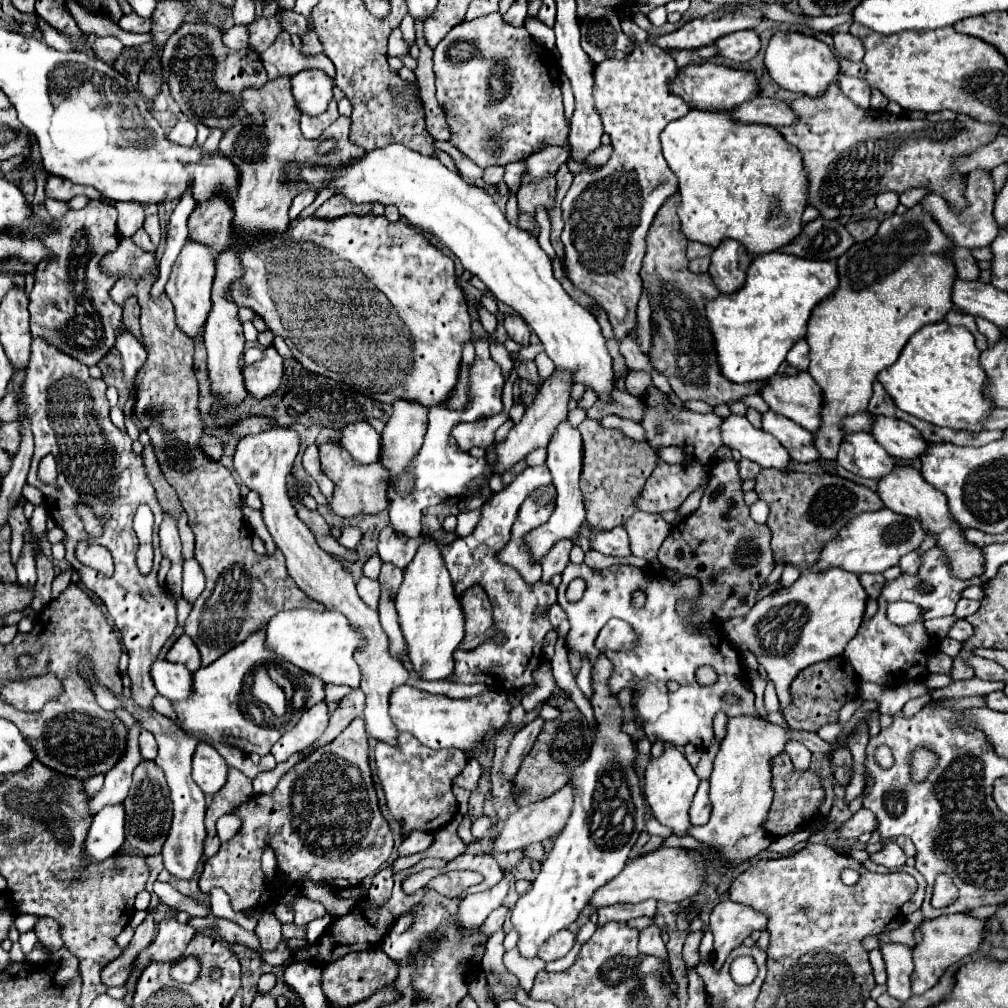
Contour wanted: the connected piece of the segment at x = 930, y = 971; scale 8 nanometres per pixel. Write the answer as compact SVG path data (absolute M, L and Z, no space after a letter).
M948 914L934 920L924 920L920 924L920 930L924 934L924 942L914 948L914 972L912 972L912 994L924 994L928 988L936 984L940 974L958 962L964 956L970 956L978 950L984 934L984 922L970 916L970 914Z

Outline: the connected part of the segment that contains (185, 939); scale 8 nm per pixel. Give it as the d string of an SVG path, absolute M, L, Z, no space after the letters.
M172 912L172 916L162 918L162 922L158 924L158 936L154 938L154 942L148 944L148 948L144 948L144 952L140 952L132 962L132 978L140 974L150 962L176 962L184 954L186 944L190 942L196 930L190 928L188 932L188 926L178 924L174 920L174 914L176 912Z

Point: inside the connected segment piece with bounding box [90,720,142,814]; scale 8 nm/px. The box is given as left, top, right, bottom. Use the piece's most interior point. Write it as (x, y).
(118, 779)

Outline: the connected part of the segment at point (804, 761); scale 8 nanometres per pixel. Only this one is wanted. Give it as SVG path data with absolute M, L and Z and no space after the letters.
M790 740L788 744L786 744L786 752L788 752L788 756L792 758L792 764L794 764L794 768L798 768L798 770L808 770L810 768L810 752L798 742L798 740Z

